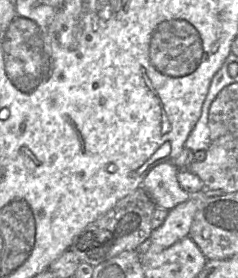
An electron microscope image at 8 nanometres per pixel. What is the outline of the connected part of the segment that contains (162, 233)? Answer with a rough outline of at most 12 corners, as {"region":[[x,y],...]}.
{"region":[[205,191],[168,211],[149,242],[170,247],[189,235]]}

